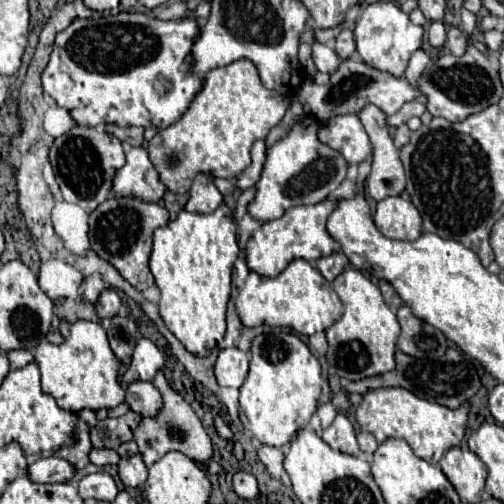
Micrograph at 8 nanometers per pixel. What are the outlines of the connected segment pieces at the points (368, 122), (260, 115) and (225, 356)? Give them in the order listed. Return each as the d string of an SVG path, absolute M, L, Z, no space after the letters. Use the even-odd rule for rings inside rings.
M367 106L359 118L373 144L373 168L367 176L367 192L373 200L401 196L405 190L405 170L395 148L385 114L377 106Z
M237 60L231 62L227 66L221 68L213 68L205 74L203 78L203 88L197 92L197 96L193 98L191 106L187 108L187 112L169 128L159 130L147 146L149 158L161 178L161 182L167 186L167 190L175 192L175 194L185 194L189 192L193 178L197 174L209 174L209 176L219 176L219 178L227 178L227 180L235 180L249 164L251 164L251 144L257 138L265 138L269 134L269 130L281 122L285 110L289 108L289 100L285 96L281 96L275 90L267 90L261 80L259 74L253 66L253 62L249 60Z
M225 348L219 352L215 364L215 376L219 386L241 388L249 374L249 356L239 348Z

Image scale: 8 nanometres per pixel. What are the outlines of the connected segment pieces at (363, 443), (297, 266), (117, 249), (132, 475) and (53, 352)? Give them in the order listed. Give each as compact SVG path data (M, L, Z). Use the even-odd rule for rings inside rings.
M359 432L357 434L357 442L359 442L359 448L365 452L365 454L373 454L375 450L377 450L377 440L373 438L373 434L369 434L369 432Z
M293 260L279 276L267 278L257 272L249 272L243 288L237 296L237 314L247 328L269 324L269 326L285 326L299 332L301 340L307 344L311 353L317 358L326 355L328 342L325 330L339 318L341 302L331 290L329 282L321 276L317 268L313 268L307 260Z
M107 198L95 208L89 216L89 240L91 250L97 252L105 262L117 268L117 272L137 290L147 290L153 286L153 274L149 272L149 254L151 254L151 236L153 230L167 226L169 212L165 206L147 204L139 198Z
M135 454L135 456L129 456L129 458L121 458L119 460L119 478L125 486L131 486L131 488L139 488L145 484L147 480L147 468L141 460L141 454Z
M83 320L75 324L61 322L59 332L65 336L63 344L39 344L35 348L35 362L41 368L43 392L51 394L61 408L71 412L79 412L83 408L115 408L125 402L125 390L117 380L121 364L109 348L103 326Z

